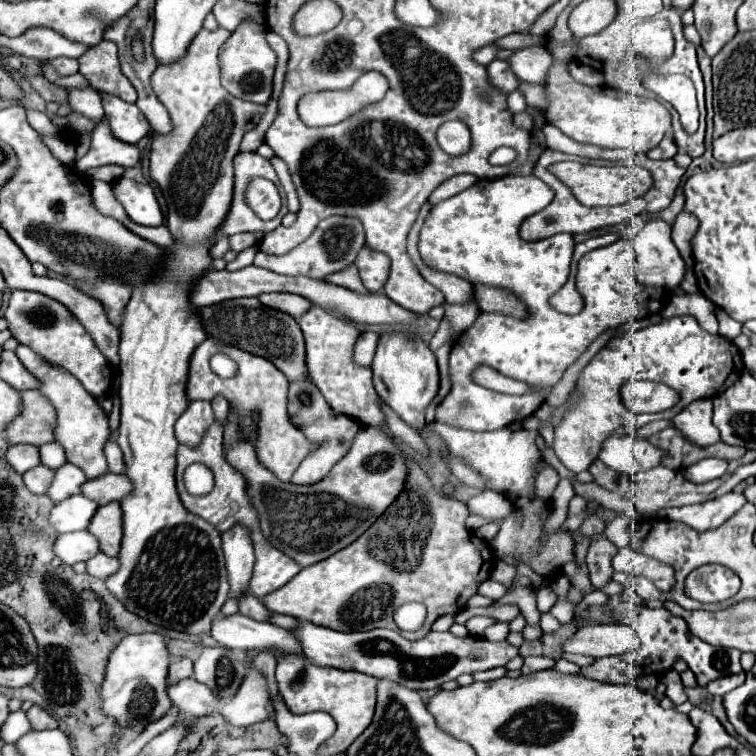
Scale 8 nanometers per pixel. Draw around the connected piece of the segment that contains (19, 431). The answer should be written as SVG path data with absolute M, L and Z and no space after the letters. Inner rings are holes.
M22 391L22 411L6 427L6 439L10 445L28 443L44 445L54 441L56 411L52 403L40 395L40 391Z

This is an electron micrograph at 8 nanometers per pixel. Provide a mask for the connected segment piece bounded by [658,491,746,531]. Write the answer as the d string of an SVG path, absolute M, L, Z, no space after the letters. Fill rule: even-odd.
M732 491L728 495L722 495L714 501L702 503L702 505L662 509L662 511L658 511L658 515L664 519L682 521L682 523L694 527L696 531L708 531L708 529L715 529L728 521L734 515L734 511L740 511L744 507L744 503L746 503L746 497Z

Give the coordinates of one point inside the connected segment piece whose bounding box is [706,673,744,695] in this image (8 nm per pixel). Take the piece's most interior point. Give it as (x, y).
(726, 684)

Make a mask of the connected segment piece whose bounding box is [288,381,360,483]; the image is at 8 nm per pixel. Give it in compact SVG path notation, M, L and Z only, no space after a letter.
M310 381L308 383L290 383L288 415L290 415L290 421L304 433L304 437L316 445L316 449L310 451L308 457L296 469L292 483L316 483L322 477L326 477L328 471L348 453L352 439L360 427L352 419L346 419L346 415L336 415L334 411L330 411L330 407L322 399L322 393L318 391L318 387L314 387L314 383L310 383Z

